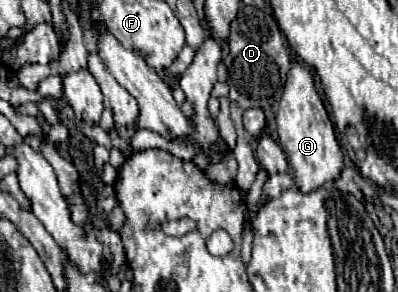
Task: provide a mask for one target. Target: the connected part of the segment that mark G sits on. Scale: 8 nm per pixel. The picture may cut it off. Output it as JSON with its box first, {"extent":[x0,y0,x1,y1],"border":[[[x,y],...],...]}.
{"extent":[275,63,343,193],"border":[[[295,63],[287,75],[283,97],[279,101],[279,111],[275,117],[279,145],[287,153],[289,169],[293,173],[295,187],[301,193],[315,191],[325,183],[333,183],[343,169],[343,153],[337,143],[333,123],[325,111],[323,101],[319,99],[313,77],[305,65]]]}

